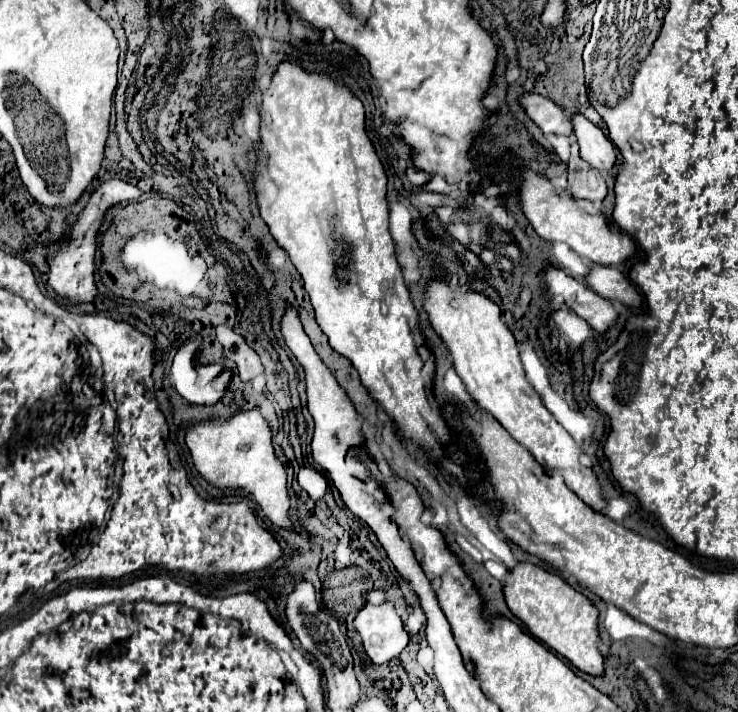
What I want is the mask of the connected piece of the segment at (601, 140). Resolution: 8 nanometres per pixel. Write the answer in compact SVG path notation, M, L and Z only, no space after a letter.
M575 113L573 119L573 131L577 135L577 143L581 147L581 157L591 163L593 167L601 171L609 171L615 165L615 149L613 143L603 135L601 129L597 129L593 123L589 123L581 113Z

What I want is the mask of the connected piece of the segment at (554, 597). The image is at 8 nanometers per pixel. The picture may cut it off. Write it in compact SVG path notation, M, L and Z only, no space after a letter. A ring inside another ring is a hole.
M519 561L513 569L507 571L503 595L513 615L525 623L525 627L535 639L543 641L549 649L569 659L579 671L591 675L603 673L603 655L597 647L599 611L583 593L575 591L557 573L545 571L533 563Z

